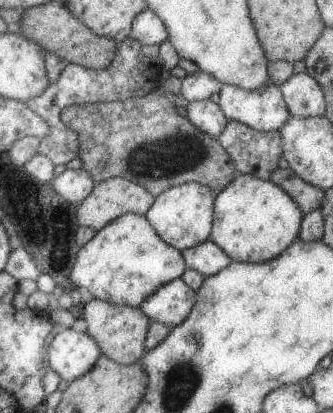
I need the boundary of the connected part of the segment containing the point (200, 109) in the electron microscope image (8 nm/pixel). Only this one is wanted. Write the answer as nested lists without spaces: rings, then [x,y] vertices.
[[[209,98],[207,100],[192,101],[187,106],[188,120],[201,132],[213,136],[217,136],[225,130],[228,119],[221,111],[221,108]]]

